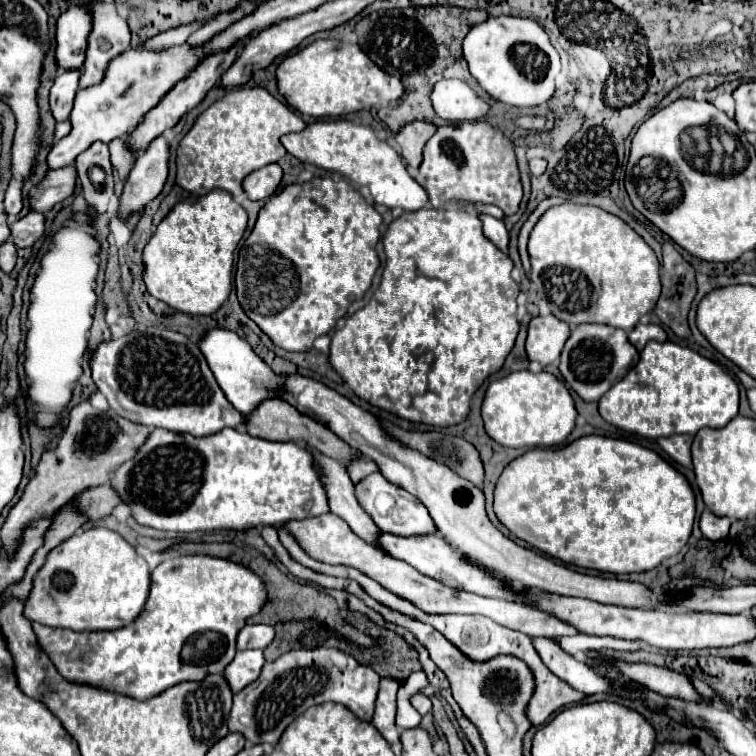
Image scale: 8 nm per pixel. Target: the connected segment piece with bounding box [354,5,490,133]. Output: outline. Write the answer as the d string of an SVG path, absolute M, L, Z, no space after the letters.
M438 5L438 7L416 7L416 9L388 9L376 11L366 15L358 25L356 33L360 39L362 51L386 73L400 75L404 83L404 95L398 103L388 105L384 115L384 123L390 127L392 133L398 133L404 125L412 121L432 121L440 125L436 113L430 103L432 87L444 79L444 75L458 75L458 79L466 81L480 97L488 103L488 95L480 89L478 81L470 75L466 61L462 57L462 39L468 31L484 23L488 13L482 9L460 9L452 5Z

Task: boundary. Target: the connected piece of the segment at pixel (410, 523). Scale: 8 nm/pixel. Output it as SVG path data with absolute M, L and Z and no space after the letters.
M374 471L372 475L366 475L358 483L354 483L354 493L360 503L360 507L372 517L372 521L380 527L380 531L388 531L394 535L414 535L414 533L434 533L432 517L428 515L426 507L416 499L412 493L404 491L404 487L390 483L380 475L380 471Z

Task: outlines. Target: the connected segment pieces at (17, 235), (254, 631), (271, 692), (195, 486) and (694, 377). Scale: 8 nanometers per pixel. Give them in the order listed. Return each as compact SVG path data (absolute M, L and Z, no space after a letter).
M30 211L26 217L14 221L10 227L16 247L32 247L46 233L46 217L44 213Z
M246 625L238 633L238 649L266 649L274 639L272 625Z
M294 649L276 661L264 663L260 677L234 695L228 729L242 733L250 743L276 745L284 729L296 717L300 717L308 707L324 701L342 703L356 717L370 721L374 715L378 683L378 673L374 673L368 665L360 665L352 655L346 655L340 649Z
M230 427L220 431L220 435L210 435L208 439L192 439L192 435L172 435L154 429L136 455L112 473L110 487L118 493L122 503L130 507L136 523L160 531L248 531L252 527L282 525L292 519L328 513L326 491L320 483L318 471L312 467L312 455L304 447L292 441L276 443L256 439L246 431Z
M652 341L640 361L598 401L602 419L622 431L658 439L674 433L696 435L702 427L724 427L738 415L738 385L714 361L672 341Z

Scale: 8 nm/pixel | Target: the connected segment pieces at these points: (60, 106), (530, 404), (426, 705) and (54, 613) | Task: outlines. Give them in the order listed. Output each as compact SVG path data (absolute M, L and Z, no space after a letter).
M70 69L70 71L60 71L52 89L50 89L50 109L56 121L66 121L72 105L74 105L74 97L78 91L78 79L80 79L82 69Z
M518 371L488 385L482 403L482 419L486 433L502 447L554 447L574 429L576 409L570 391L552 373Z
M416 693L416 695L412 695L410 703L412 703L412 707L414 707L420 715L426 715L426 713L432 711L432 703L430 703L430 699L428 699L424 693Z
M92 527L72 535L48 553L24 611L30 621L74 631L112 631L132 623L150 591L148 563L116 531Z

